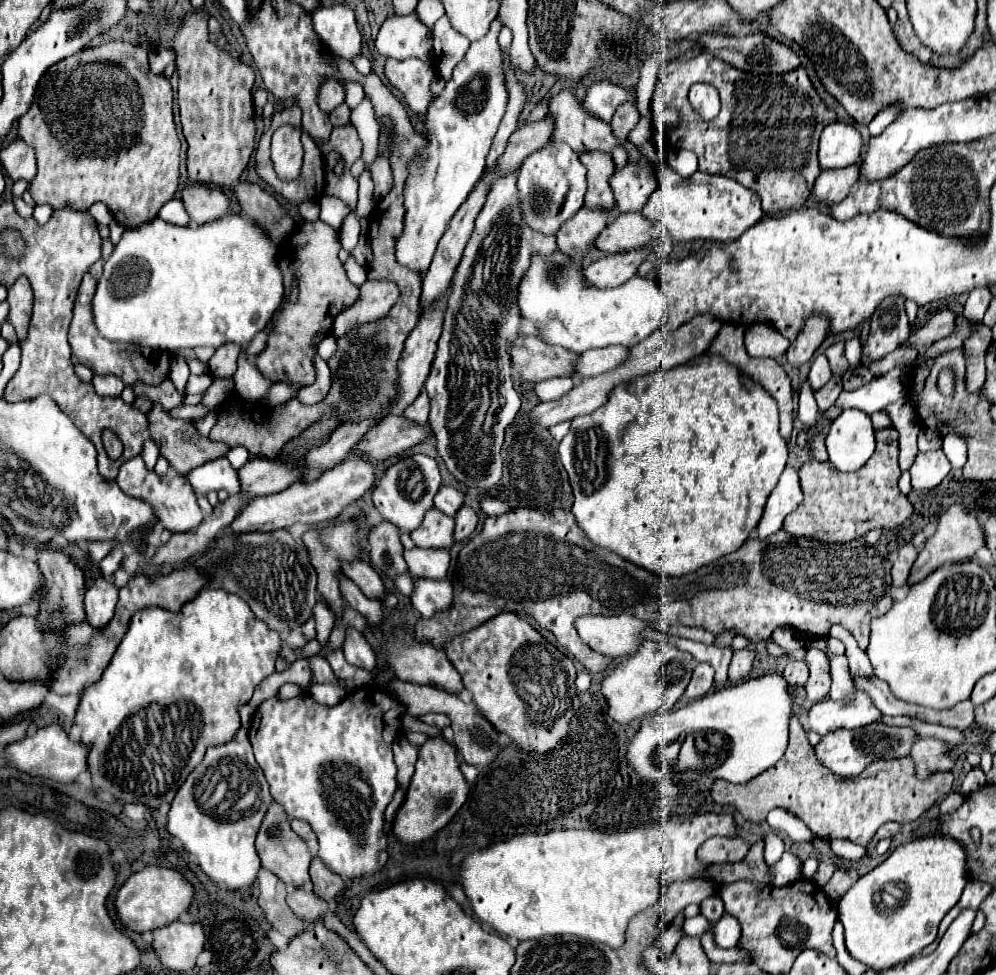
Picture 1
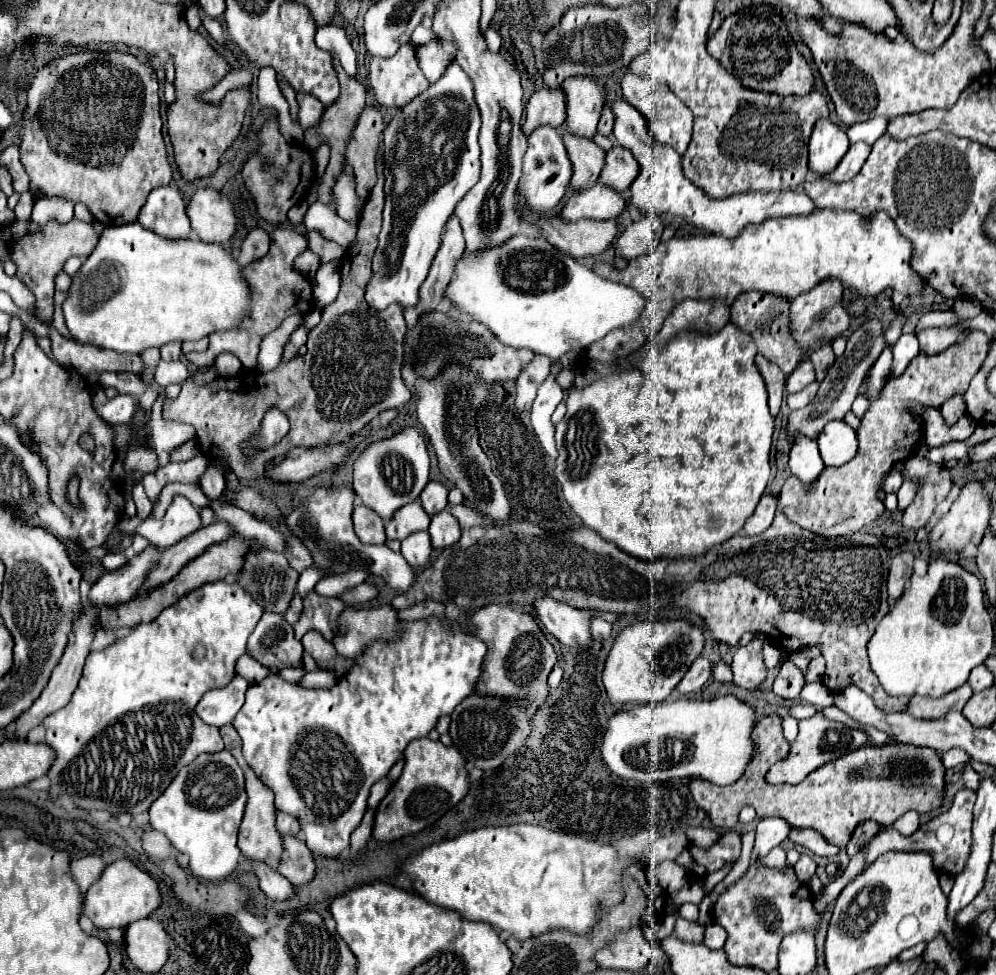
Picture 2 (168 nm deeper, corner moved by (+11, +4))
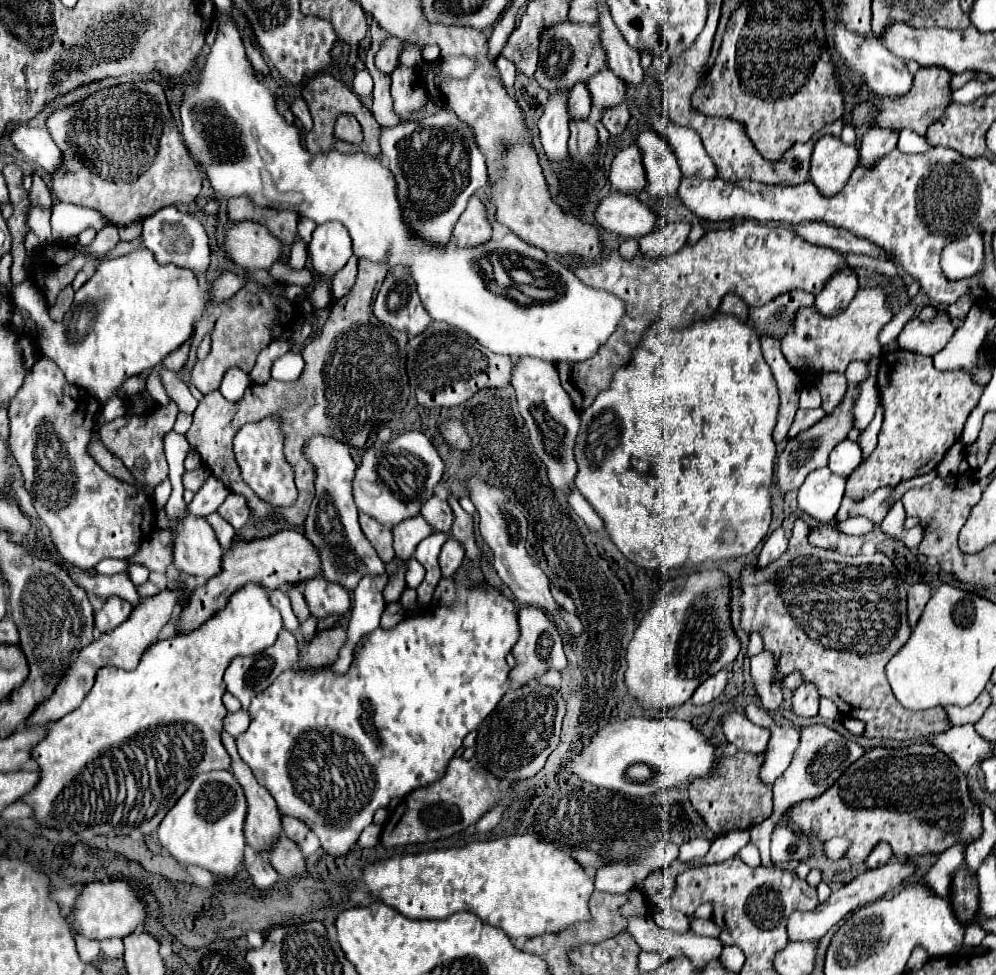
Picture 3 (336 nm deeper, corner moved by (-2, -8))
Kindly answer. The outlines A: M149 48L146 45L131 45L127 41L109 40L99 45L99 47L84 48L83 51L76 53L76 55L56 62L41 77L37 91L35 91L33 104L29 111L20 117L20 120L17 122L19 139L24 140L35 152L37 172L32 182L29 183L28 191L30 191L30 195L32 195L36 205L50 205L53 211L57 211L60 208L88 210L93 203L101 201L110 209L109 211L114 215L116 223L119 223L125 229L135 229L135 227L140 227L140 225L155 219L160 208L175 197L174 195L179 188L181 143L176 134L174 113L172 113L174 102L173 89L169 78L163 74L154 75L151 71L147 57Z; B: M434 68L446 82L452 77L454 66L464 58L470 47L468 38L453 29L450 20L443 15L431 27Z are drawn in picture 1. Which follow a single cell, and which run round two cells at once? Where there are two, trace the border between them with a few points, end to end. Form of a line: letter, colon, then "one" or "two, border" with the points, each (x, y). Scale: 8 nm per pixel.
A: one
B: one

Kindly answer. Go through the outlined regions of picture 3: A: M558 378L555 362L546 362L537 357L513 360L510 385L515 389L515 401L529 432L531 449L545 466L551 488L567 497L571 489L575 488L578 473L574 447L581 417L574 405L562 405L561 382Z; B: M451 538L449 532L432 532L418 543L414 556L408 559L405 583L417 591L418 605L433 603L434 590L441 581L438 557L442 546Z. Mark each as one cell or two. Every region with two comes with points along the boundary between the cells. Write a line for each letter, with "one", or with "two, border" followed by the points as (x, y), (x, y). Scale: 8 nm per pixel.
A: one
B: two, border (413, 557), (424, 570), (423, 578), (416, 588)

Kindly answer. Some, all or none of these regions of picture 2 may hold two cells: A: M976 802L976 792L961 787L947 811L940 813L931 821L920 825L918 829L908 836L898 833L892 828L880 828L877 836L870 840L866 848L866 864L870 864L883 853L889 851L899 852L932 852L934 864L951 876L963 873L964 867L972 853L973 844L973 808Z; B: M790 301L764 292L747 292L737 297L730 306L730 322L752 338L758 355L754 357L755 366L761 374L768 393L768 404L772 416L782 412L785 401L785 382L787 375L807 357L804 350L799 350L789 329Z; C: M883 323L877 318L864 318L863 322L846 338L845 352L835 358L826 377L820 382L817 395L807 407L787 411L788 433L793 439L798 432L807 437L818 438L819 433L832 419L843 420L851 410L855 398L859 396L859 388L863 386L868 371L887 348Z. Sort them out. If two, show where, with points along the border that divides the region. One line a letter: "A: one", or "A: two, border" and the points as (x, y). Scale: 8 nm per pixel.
A: one
B: two, border (758, 354), (762, 354), (770, 362), (773, 362), (786, 375)
C: one

